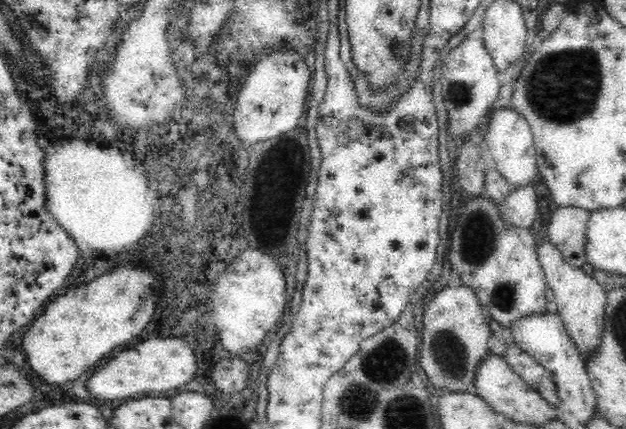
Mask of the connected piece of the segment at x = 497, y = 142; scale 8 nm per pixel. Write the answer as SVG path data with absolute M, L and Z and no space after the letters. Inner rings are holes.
M511 107L494 109L488 123L488 133L484 136L484 146L489 148L499 171L507 185L512 189L528 187L538 175L537 153L529 123Z

